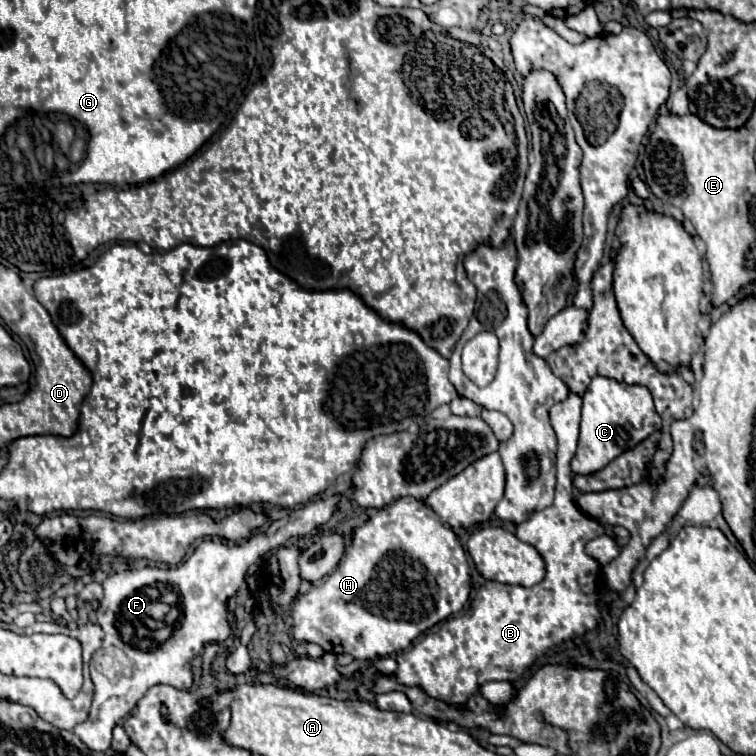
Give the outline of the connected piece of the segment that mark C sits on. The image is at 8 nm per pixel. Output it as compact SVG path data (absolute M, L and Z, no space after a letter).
M594 376L582 396L582 422L578 450L572 460L574 474L592 474L602 470L618 454L634 448L638 442L662 428L660 416L654 410L652 394L644 386L630 386L612 378Z

